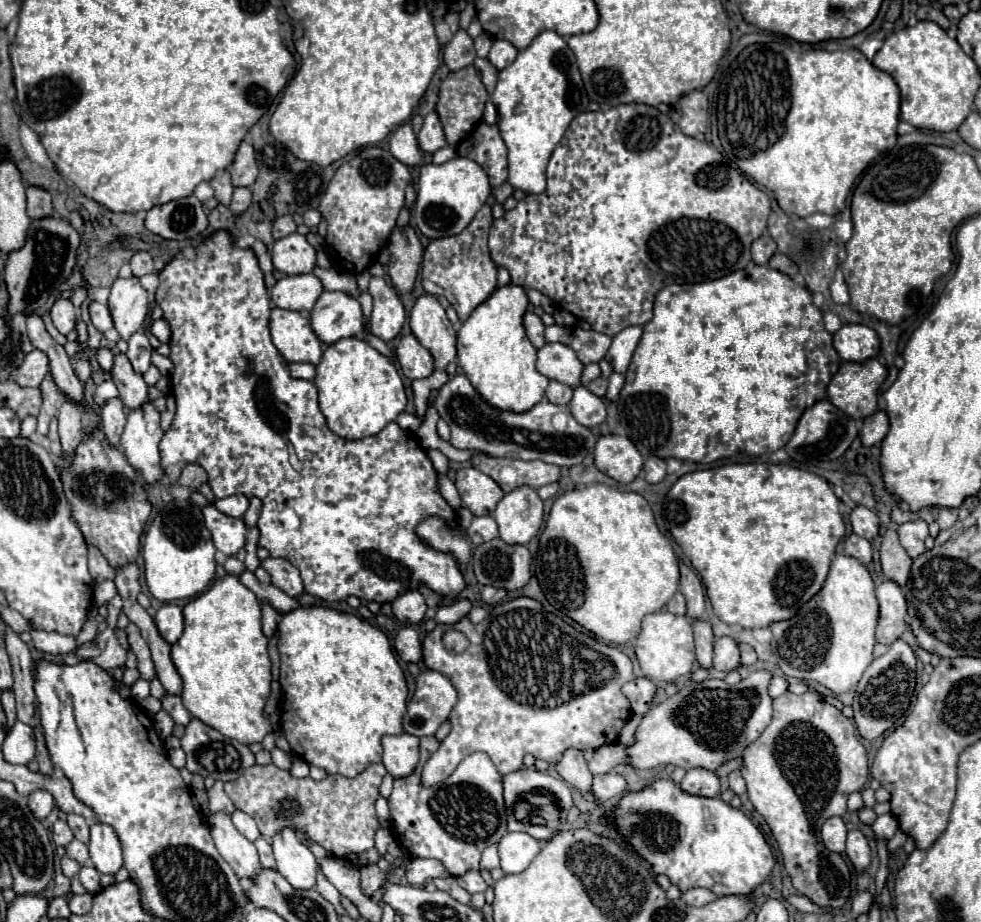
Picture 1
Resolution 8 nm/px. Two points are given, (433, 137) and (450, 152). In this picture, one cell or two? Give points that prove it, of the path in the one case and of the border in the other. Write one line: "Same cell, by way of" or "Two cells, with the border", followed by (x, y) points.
Two cells, with the border (429, 157), (447, 145)

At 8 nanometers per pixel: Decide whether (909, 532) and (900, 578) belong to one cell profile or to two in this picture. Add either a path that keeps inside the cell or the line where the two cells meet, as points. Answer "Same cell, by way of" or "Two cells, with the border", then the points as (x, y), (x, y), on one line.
Two cells, with the border (895, 527), (896, 531), (898, 532), (899, 542), (901, 543), (901, 546), (905, 548), (907, 554), (909, 554), (909, 556), (913, 559)

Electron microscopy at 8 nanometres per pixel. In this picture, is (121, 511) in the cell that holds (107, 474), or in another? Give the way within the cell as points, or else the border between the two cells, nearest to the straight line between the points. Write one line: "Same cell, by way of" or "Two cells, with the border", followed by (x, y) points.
Same cell, by way of (119, 493)

